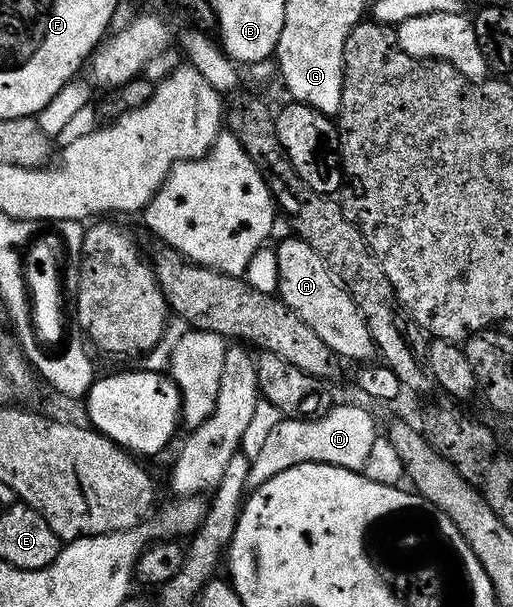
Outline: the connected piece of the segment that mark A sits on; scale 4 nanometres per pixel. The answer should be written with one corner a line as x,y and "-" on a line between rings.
289,234
286,240
277,244
277,289
276,295
292,312
299,314
323,342
338,357
369,362
375,356
375,345
369,333
367,322
355,306
351,294
344,284
334,276
333,271
323,262
323,258
306,240
296,234

